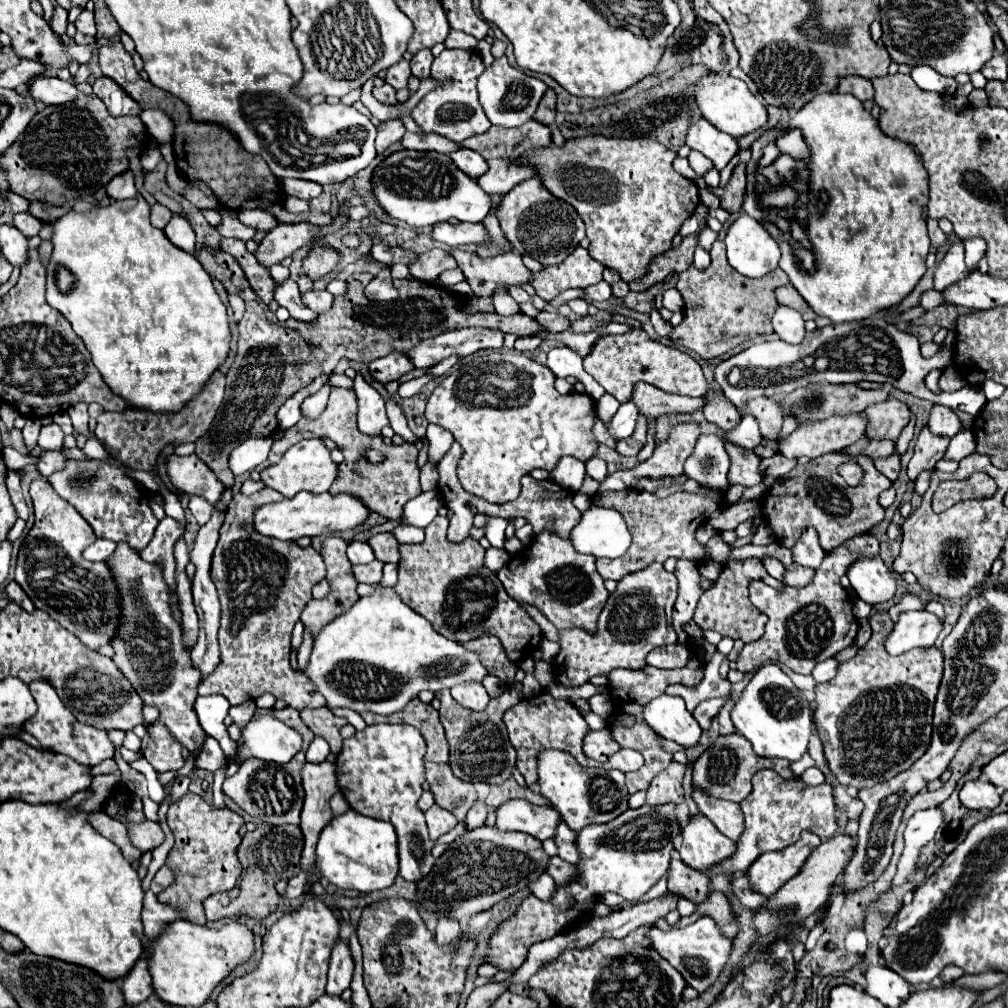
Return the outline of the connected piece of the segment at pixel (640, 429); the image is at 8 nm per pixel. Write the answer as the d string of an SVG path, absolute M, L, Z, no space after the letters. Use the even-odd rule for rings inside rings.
M639 418L633 436L617 442L617 452L623 454L623 456L637 456L639 450L641 450L645 444L647 444L647 436L645 436L645 420Z

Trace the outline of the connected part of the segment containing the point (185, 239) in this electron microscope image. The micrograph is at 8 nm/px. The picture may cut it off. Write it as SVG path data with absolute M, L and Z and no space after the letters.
M173 216L169 220L169 224L163 228L163 232L169 238L169 242L175 244L177 248L181 248L185 252L193 252L193 248L195 248L195 232L193 232L193 228L189 226L189 222L185 218Z

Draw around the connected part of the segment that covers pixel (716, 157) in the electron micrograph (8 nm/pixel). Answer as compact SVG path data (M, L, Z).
M701 118L699 122L695 122L689 132L687 132L687 146L691 150L701 152L703 156L707 156L715 168L721 172L729 160L739 152L737 140L729 134L723 134L721 130L717 130L713 124L709 124L705 118Z

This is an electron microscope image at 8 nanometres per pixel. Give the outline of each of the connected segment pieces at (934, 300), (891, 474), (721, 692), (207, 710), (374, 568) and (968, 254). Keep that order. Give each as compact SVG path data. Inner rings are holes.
M929 290L929 292L925 292L925 294L921 296L921 306L927 308L927 310L937 308L937 306L941 306L944 303L945 296L943 296L943 292L937 292L937 290Z
M891 454L889 458L877 458L877 460L875 460L875 466L877 466L877 470L879 470L883 476L887 476L891 482L897 480L899 470L901 470L901 466L899 466L899 456L895 456L895 454Z
M715 654L713 660L705 666L705 678L701 680L701 684L697 688L685 688L681 684L673 684L671 688L667 688L667 694L671 696L679 696L685 700L687 704L687 710L693 712L695 706L703 700L709 700L709 698L719 698L719 696L727 696L731 692L731 682L721 678L719 674L719 666L723 662L723 654Z
M213 694L213 696L199 696L195 700L195 712L199 716L199 722L201 722L201 728L205 730L207 736L215 738L223 752L233 758L237 754L237 746L235 742L229 738L227 734L227 726L223 724L227 712L229 712L229 702L219 696L219 694Z
M373 560L363 566L353 566L353 576L357 578L357 582L377 584L381 582L381 576L383 576L383 564L379 560Z
M969 238L969 240L963 240L963 246L965 246L965 264L969 266L969 270L975 270L981 256L985 254L985 240L981 238Z

